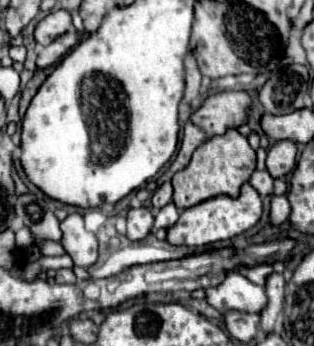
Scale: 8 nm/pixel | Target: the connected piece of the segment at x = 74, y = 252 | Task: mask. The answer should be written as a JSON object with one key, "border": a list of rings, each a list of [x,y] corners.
{"border":[[[79,213],[67,215],[67,219],[61,221],[61,231],[61,245],[65,247],[73,263],[85,269],[91,267],[97,261],[97,237],[83,227],[83,217]]]}

